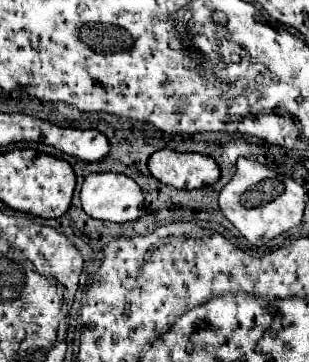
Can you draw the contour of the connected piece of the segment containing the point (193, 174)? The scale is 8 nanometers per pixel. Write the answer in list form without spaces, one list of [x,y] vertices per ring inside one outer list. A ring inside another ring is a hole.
[[[159,149],[149,157],[149,171],[161,183],[175,189],[199,189],[219,179],[219,165],[203,153],[179,153]]]

